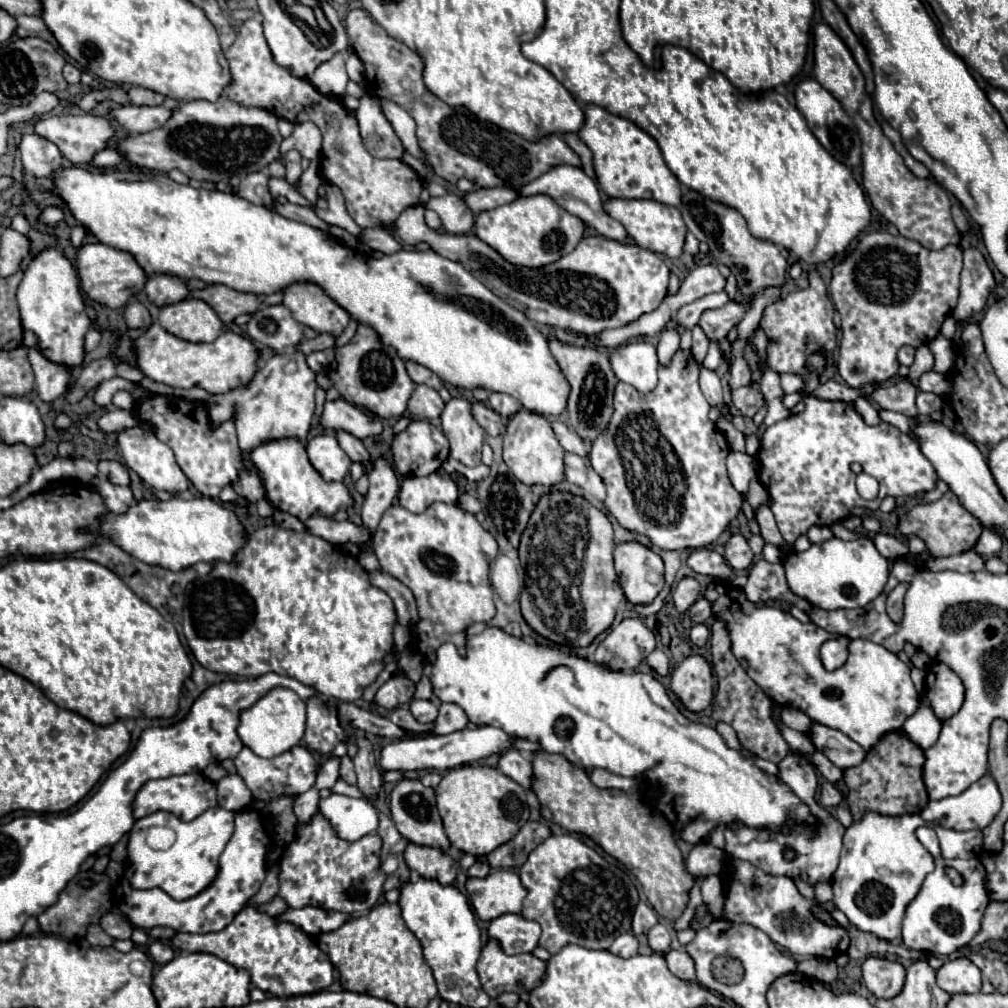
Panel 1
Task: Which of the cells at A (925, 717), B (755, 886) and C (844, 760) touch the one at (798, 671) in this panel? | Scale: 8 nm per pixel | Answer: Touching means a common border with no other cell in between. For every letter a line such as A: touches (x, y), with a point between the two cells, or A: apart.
A: touches (912, 714)
B: apart
C: touches (841, 731)

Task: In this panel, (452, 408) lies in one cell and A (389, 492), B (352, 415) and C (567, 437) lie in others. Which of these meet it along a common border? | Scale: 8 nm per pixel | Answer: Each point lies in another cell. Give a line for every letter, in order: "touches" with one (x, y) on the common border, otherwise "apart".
A: apart
B: apart
C: apart

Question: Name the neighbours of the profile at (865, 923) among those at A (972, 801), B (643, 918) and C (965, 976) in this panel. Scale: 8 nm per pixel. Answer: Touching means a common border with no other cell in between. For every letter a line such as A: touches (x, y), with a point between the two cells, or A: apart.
A: touches (923, 818)
B: apart
C: apart

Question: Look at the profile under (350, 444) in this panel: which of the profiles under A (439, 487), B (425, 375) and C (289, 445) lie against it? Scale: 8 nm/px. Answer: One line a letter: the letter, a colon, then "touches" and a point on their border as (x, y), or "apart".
A: apart
B: apart
C: apart

